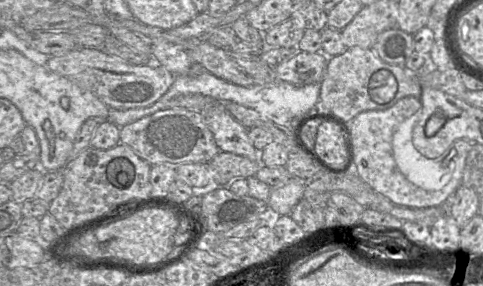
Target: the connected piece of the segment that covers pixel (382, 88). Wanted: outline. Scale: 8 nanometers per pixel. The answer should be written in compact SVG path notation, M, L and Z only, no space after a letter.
M356 46L346 48L343 53L328 58L325 76L320 83L319 100L326 112L331 112L348 122L361 112L385 110L404 97L420 97L421 93L422 87L416 73L405 69L404 66L382 61L371 49Z

